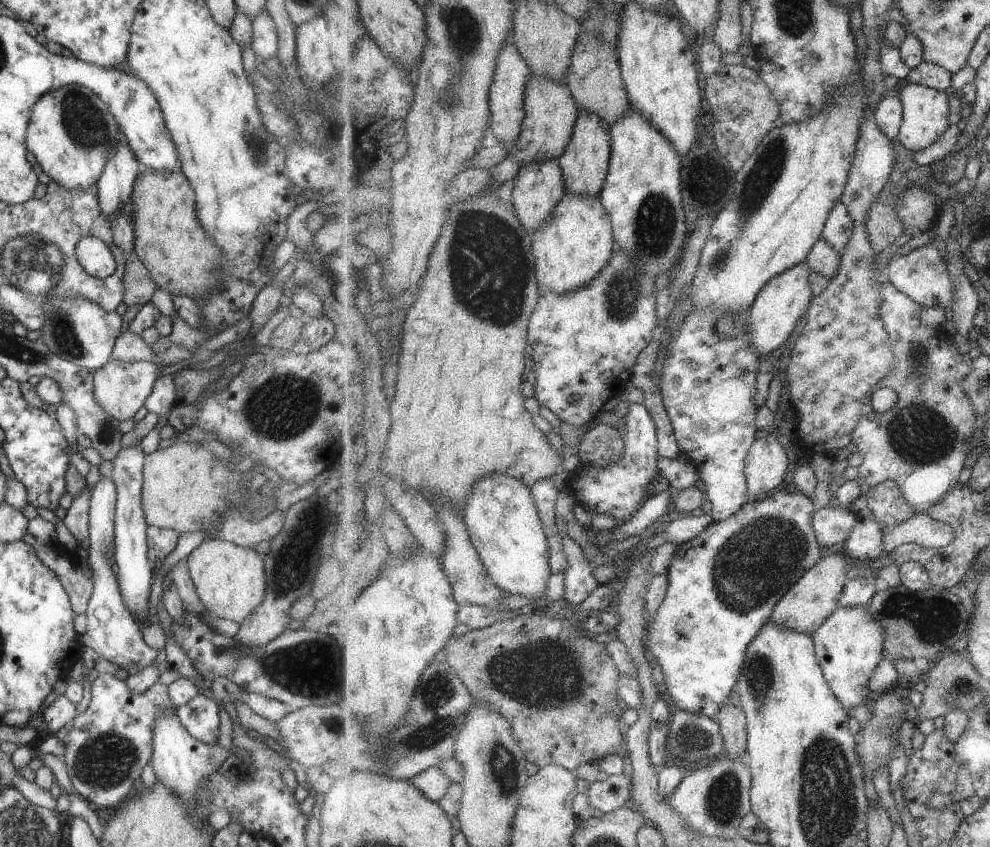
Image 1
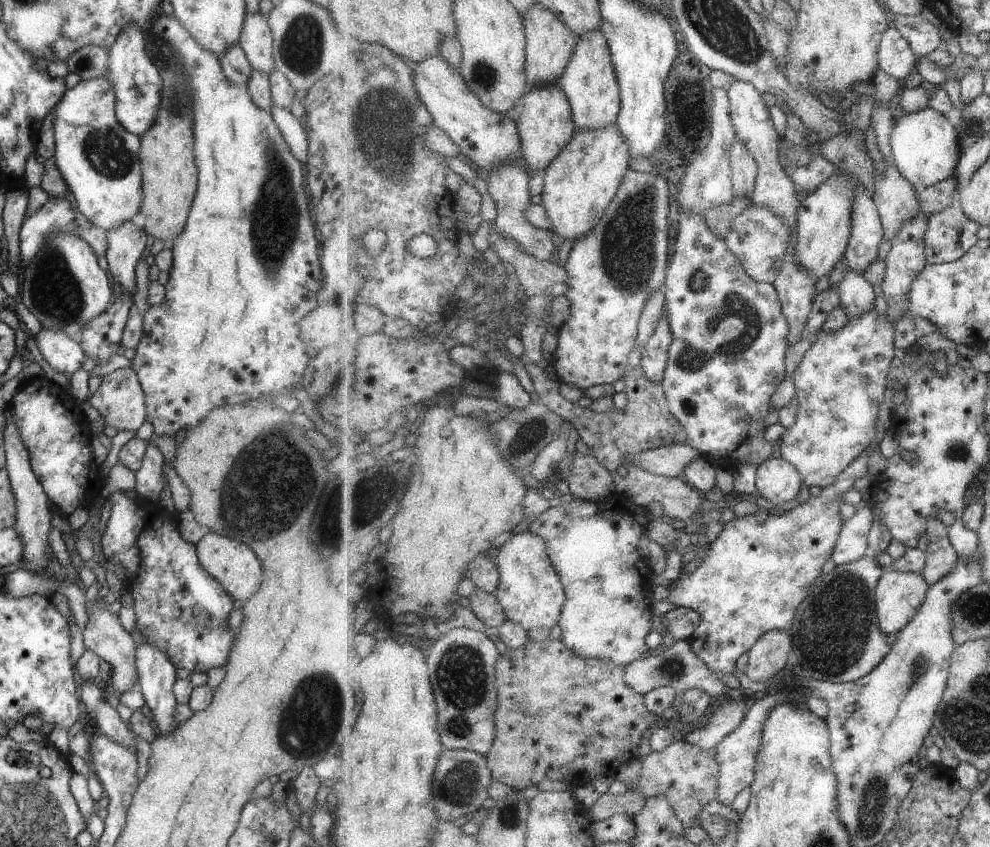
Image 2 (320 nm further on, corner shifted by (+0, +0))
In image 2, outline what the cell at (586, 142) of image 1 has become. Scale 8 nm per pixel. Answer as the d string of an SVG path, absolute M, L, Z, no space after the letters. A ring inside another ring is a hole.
M603 31L578 38L576 51L568 71L564 72L555 84L563 89L571 104L573 122L576 130L601 130L609 128L609 124L617 123L621 110L620 84L617 82L616 68L613 68L612 52Z

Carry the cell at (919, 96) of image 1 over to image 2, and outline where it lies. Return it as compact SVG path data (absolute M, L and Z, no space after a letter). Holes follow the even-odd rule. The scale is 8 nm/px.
M933 107L915 113L906 113L895 122L891 134L891 152L896 168L917 188L932 187L955 175L960 163L959 133L945 114Z

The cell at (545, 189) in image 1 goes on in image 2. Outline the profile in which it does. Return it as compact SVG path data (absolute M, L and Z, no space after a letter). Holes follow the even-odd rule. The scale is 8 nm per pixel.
M557 84L541 85L529 88L522 98L518 118L522 143L522 155L528 162L529 174L545 172L553 159L559 156L576 134L576 124L573 122L572 108L565 91Z

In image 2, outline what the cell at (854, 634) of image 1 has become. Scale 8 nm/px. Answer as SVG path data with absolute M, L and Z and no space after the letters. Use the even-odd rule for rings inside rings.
M892 571L877 584L877 622L885 634L901 632L920 612L927 599L929 585L913 572Z

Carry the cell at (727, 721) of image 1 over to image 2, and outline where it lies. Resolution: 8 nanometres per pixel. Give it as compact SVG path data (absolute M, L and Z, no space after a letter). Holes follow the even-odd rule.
M681 640L669 648L662 648L643 659L633 662L626 672L626 681L640 694L652 692L655 688L669 686L680 694L689 690L703 690L709 694L709 697L721 698L727 694L727 686L717 678L716 673L708 668L700 657L697 657L691 648L690 641Z

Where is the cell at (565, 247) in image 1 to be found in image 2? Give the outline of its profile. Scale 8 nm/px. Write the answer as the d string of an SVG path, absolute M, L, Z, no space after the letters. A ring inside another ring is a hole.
M615 124L601 130L576 130L563 152L552 160L543 174L542 204L554 226L564 239L579 242L587 238L601 222L629 170L629 143Z

